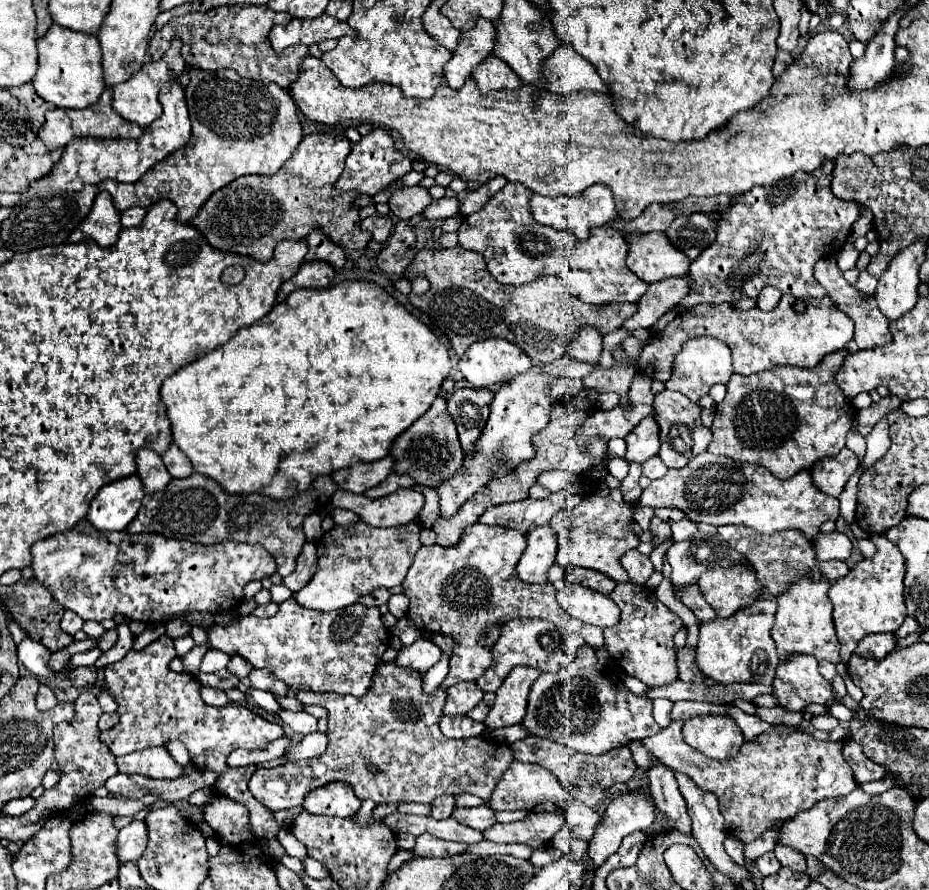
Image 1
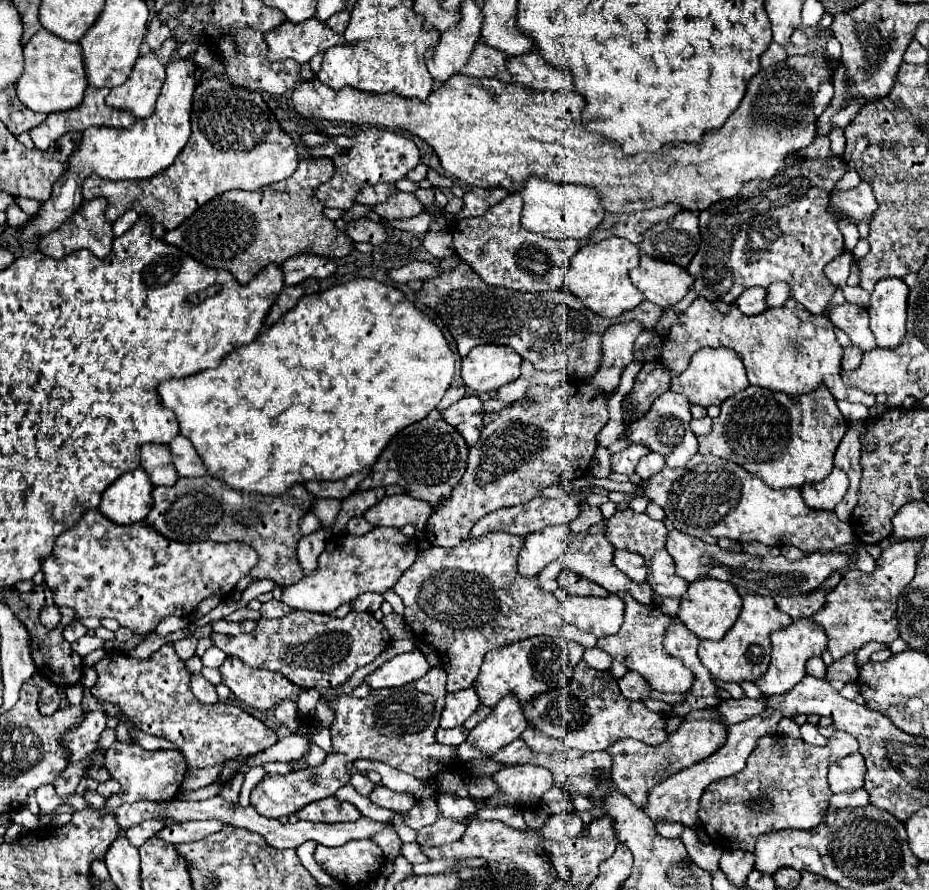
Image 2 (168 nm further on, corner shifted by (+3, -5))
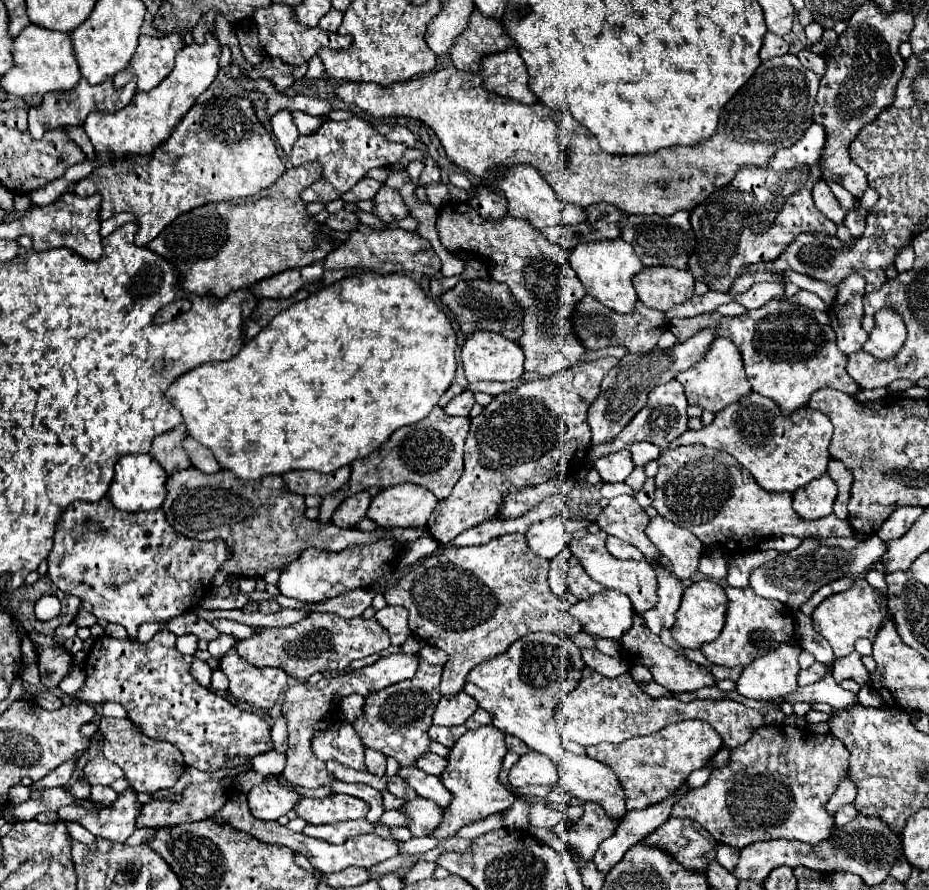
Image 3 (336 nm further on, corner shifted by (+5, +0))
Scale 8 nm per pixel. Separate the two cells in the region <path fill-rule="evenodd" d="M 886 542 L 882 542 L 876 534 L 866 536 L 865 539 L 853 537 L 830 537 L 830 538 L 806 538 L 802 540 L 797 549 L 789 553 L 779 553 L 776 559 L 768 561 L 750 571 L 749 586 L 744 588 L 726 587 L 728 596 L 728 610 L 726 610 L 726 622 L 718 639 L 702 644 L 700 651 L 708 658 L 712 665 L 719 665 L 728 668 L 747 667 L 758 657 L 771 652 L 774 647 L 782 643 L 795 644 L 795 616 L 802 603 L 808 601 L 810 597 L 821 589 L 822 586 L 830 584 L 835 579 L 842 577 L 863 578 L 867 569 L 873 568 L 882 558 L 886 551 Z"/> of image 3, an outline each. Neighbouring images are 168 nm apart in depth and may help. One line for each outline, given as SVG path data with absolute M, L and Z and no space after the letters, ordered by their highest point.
M876 534L866 536L865 539L854 536L806 538L797 549L789 553L779 553L776 559L752 569L749 586L759 597L781 601L796 612L817 589L835 579L863 578L867 569L873 568L880 561L886 549L886 542L882 542Z
M728 586L725 592L729 603L722 632L718 639L702 644L699 648L712 665L747 667L752 661L758 660L758 657L771 652L782 643L796 643L795 612L787 605L778 600L759 597L750 586L741 589Z

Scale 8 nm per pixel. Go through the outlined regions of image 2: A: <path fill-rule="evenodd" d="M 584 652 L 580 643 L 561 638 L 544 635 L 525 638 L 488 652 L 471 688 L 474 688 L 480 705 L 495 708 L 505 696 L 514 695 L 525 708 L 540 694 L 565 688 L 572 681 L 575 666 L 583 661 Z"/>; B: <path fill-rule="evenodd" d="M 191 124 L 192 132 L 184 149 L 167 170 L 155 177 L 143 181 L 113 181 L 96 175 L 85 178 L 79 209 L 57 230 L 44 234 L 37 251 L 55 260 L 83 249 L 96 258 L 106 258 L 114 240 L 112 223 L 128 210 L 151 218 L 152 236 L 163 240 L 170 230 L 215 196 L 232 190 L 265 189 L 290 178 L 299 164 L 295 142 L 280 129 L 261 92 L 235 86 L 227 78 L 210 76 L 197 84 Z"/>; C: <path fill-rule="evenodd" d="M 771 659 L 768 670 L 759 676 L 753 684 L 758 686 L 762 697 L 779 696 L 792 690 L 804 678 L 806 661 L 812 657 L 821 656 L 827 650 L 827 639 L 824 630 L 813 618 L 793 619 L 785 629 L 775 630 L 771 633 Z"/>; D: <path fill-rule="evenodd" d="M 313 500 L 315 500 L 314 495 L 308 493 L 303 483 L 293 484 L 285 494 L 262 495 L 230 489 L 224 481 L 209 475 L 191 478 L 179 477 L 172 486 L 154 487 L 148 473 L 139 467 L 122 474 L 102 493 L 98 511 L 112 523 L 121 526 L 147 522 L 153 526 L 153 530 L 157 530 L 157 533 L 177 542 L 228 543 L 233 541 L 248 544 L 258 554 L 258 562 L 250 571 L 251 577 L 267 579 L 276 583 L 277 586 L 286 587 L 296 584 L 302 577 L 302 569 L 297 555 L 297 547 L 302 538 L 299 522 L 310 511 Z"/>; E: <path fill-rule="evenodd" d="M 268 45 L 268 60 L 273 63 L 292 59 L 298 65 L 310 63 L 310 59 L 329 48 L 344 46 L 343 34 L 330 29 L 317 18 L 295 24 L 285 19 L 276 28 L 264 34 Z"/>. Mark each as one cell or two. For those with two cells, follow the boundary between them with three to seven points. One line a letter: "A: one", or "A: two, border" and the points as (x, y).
A: one
B: two, border (83, 199), (102, 196), (106, 201), (104, 215), (111, 223)
C: one
D: two, border (155, 487), (151, 491), (152, 505), (143, 521)
E: one

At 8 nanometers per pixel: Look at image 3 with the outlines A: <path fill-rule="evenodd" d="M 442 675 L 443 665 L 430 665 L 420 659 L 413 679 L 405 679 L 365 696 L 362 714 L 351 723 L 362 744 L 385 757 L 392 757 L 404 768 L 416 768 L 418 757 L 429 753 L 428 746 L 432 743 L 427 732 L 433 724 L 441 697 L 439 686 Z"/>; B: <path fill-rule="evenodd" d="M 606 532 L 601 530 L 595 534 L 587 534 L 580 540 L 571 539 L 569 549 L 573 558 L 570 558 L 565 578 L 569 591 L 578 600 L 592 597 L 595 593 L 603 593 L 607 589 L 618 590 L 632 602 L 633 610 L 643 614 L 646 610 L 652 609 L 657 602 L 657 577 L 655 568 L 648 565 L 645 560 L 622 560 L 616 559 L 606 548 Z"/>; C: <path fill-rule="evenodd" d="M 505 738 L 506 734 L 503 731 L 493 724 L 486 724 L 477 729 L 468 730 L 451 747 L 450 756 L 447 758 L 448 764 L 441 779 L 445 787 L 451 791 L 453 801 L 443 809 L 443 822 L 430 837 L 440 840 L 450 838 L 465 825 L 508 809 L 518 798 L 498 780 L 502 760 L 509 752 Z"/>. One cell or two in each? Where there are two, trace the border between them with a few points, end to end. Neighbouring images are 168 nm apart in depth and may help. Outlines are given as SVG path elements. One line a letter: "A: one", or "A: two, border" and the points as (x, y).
A: one
B: two, border (573, 558), (576, 559), (591, 578), (607, 588)
C: one

